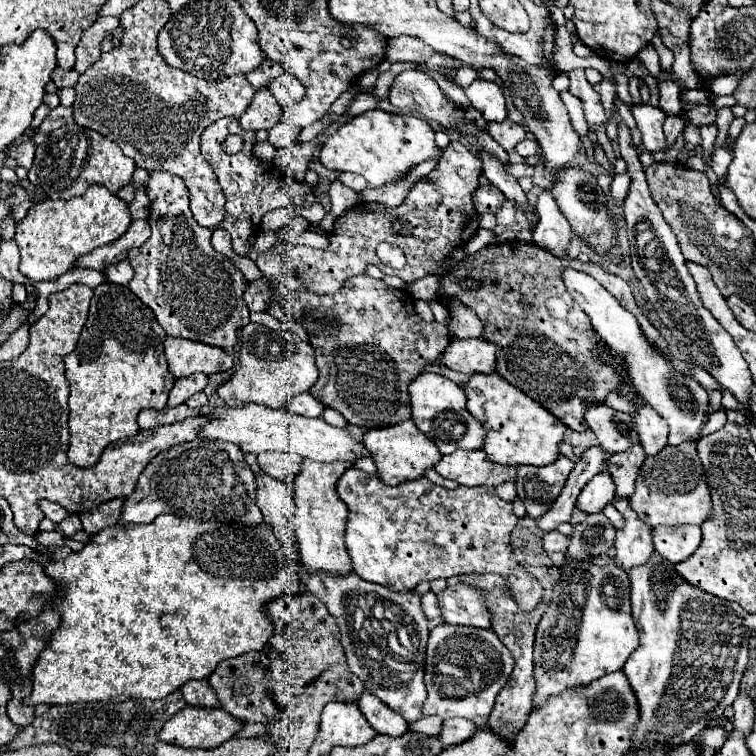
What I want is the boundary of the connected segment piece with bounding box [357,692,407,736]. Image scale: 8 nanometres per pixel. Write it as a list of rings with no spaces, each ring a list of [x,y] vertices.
[[[363,692],[357,700],[361,712],[365,714],[367,722],[379,732],[389,736],[401,736],[407,732],[407,722],[401,718],[401,714],[395,714],[385,702],[377,700],[371,692]]]

